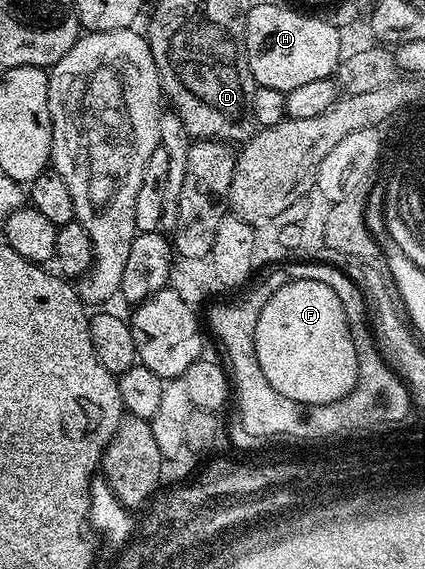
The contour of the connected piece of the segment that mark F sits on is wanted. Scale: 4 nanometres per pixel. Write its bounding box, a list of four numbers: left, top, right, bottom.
[255,280,357,405]

